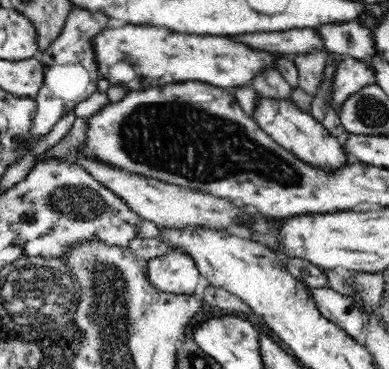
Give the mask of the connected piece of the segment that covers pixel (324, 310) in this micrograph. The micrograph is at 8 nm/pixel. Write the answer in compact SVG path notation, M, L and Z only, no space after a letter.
M308 287L308 290L314 296L316 307L328 321L335 323L354 339L364 338L364 314L353 305L353 300L349 296L342 295L329 287Z

